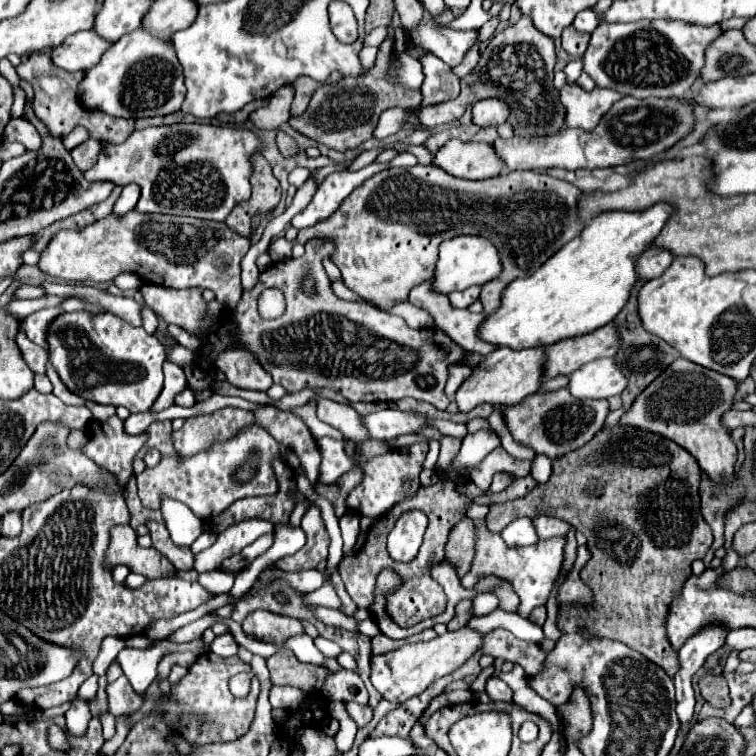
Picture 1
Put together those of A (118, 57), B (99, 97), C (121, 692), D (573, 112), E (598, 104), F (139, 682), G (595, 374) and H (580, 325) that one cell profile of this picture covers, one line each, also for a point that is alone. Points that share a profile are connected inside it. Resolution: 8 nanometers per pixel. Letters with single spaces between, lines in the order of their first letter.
A B
C
D E
F
G
H

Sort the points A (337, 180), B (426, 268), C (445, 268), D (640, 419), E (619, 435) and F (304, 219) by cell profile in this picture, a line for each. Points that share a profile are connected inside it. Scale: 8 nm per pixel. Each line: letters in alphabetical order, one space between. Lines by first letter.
A F
B
C
D
E

